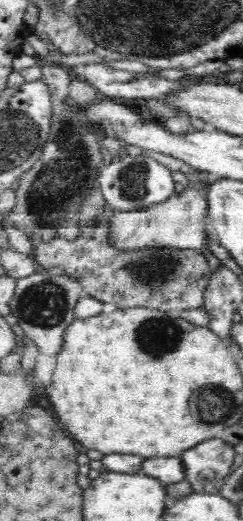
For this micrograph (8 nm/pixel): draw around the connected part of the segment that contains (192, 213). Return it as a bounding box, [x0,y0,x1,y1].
[111,172,221,274]

